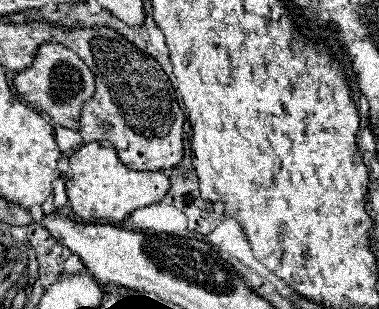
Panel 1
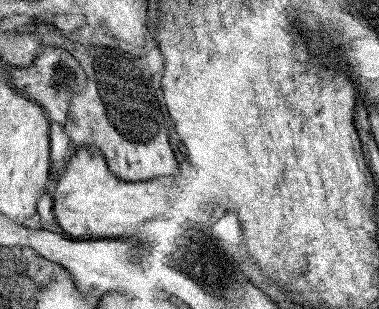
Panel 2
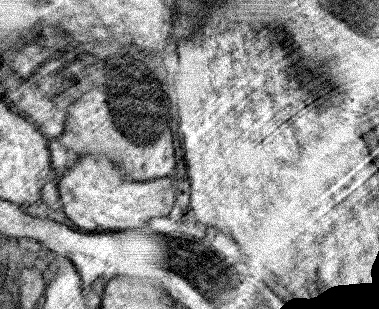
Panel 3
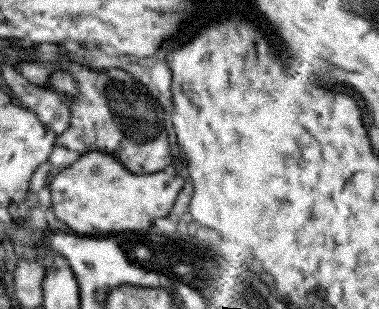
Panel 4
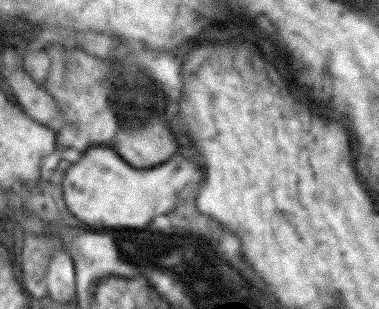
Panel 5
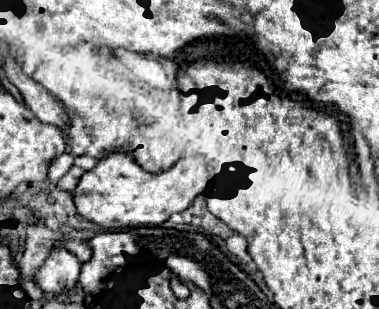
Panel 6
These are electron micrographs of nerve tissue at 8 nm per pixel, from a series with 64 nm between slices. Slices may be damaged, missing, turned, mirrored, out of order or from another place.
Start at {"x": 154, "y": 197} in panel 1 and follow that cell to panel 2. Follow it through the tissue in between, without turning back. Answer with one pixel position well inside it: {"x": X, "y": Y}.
{"x": 92, "y": 209}

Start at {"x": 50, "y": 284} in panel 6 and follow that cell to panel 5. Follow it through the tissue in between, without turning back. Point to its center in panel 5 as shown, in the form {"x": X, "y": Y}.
{"x": 61, "y": 279}

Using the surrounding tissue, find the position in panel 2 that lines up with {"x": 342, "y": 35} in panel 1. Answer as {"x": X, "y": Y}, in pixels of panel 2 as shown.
{"x": 346, "y": 29}

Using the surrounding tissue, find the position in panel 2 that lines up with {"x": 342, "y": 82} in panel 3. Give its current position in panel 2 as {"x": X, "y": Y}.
{"x": 347, "y": 65}

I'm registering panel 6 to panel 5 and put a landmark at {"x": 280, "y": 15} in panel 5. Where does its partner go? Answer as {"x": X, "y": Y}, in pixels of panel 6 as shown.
{"x": 276, "y": 12}

